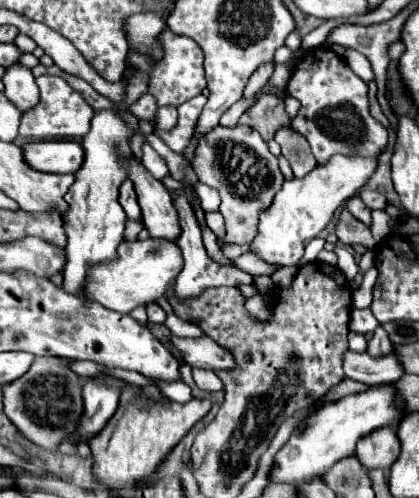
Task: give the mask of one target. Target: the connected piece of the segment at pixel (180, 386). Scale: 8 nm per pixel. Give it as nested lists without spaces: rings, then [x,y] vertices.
[[[180,381],[180,383],[156,383],[156,385],[162,389],[162,393],[166,393],[170,400],[186,403],[193,398],[192,389],[184,381]]]

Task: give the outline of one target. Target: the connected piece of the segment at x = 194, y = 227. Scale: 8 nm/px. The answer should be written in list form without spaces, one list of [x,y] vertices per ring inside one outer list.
[[[176,189],[174,191],[176,197],[174,197],[174,207],[178,211],[178,221],[180,221],[180,235],[178,235],[178,247],[182,247],[182,255],[184,255],[184,269],[182,269],[182,275],[178,275],[178,281],[174,283],[174,293],[176,293],[176,299],[180,301],[186,301],[186,299],[196,299],[200,297],[206,289],[210,287],[220,287],[220,285],[226,285],[226,287],[240,287],[240,285],[250,285],[252,283],[252,275],[238,269],[238,267],[232,267],[232,265],[220,265],[218,261],[214,261],[208,253],[206,253],[206,247],[202,243],[202,231],[200,231],[200,225],[196,221],[196,215],[188,203],[188,197],[186,197],[186,191],[184,189]]]

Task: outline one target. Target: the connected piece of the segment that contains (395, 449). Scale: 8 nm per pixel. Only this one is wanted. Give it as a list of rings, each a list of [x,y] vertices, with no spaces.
[[[392,427],[374,429],[370,435],[364,435],[356,443],[356,455],[364,467],[390,469],[390,465],[400,455],[400,443],[396,431]]]

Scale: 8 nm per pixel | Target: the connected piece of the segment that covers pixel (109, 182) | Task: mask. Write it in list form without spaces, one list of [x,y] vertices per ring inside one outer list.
[[[96,111],[92,119],[92,127],[82,141],[86,151],[86,163],[76,171],[76,181],[64,195],[68,209],[62,213],[62,225],[66,233],[66,267],[64,267],[64,283],[62,289],[76,295],[78,299],[86,299],[84,283],[90,267],[100,263],[110,263],[118,259],[118,245],[124,241],[124,225],[126,215],[118,203],[118,187],[126,179],[126,169],[118,163],[120,157],[132,155],[128,147],[128,137],[132,131],[124,125],[124,121],[116,115],[116,111]]]

